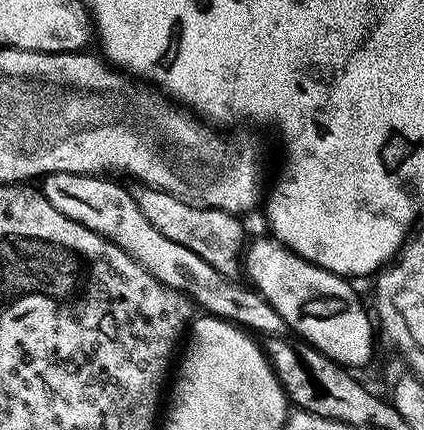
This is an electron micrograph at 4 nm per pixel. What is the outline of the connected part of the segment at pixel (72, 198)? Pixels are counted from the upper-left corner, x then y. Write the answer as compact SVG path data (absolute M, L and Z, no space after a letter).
M46 174L41 192L61 214L83 223L89 230L103 235L109 241L116 241L117 245L126 250L149 274L159 279L161 285L189 294L210 316L221 317L265 337L288 336L289 325L260 293L223 276L190 248L167 239L139 210L132 190L109 179L112 178L94 174Z

